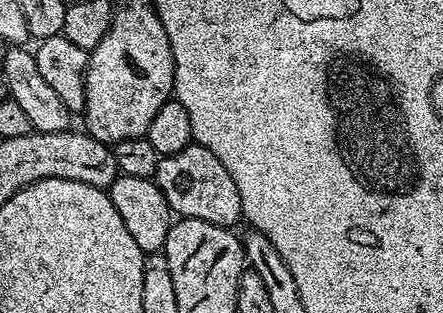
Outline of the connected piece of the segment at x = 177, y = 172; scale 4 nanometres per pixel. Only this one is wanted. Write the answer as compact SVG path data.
M193 142L178 150L178 154L161 156L154 179L177 217L198 218L226 229L241 223L244 211L238 186L234 186L234 178L230 178L226 166L222 166L206 146Z

